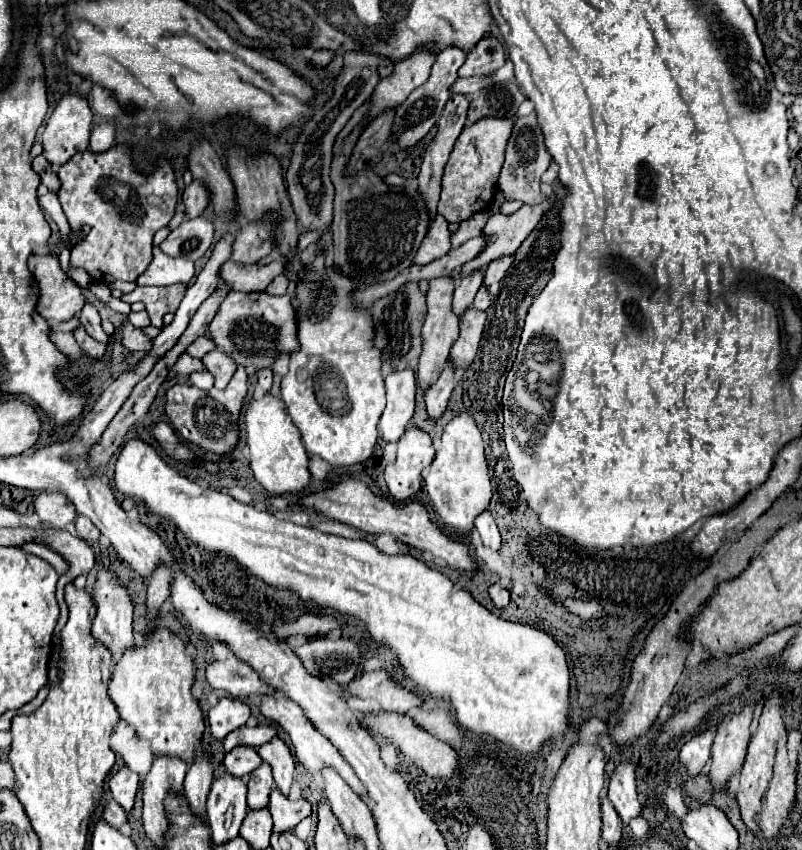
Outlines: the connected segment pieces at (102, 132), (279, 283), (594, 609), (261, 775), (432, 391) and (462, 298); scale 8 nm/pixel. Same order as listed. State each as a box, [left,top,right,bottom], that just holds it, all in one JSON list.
[[90,122,114,154],[266,276,288,296],[564,600,602,620],[248,762,272,808],[424,364,454,422],[452,272,482,316]]

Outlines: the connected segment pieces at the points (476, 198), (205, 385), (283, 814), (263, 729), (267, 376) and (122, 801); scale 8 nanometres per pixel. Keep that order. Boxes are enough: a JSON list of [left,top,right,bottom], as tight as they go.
[[438,118,514,222],[189,372,214,390],[270,790,310,832],[222,724,276,750],[256,370,272,396],[110,766,138,812]]

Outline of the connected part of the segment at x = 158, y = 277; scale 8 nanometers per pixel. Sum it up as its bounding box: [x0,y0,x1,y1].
[136,227,194,284]

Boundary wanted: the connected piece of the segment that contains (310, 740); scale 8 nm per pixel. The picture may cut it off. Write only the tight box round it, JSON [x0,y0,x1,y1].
[260,692,368,800]

